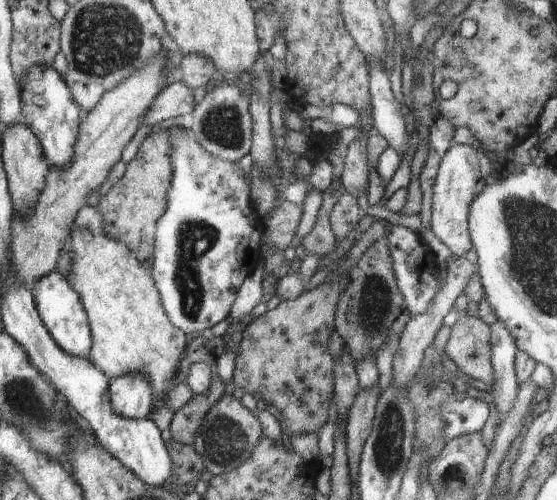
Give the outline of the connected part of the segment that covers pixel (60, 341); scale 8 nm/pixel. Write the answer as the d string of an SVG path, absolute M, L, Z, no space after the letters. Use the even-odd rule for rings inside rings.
M57 269L42 278L33 291L39 315L42 316L43 323L46 324L47 331L53 336L55 343L63 351L89 360L89 355L93 353L93 332L83 297L74 290L69 280Z

